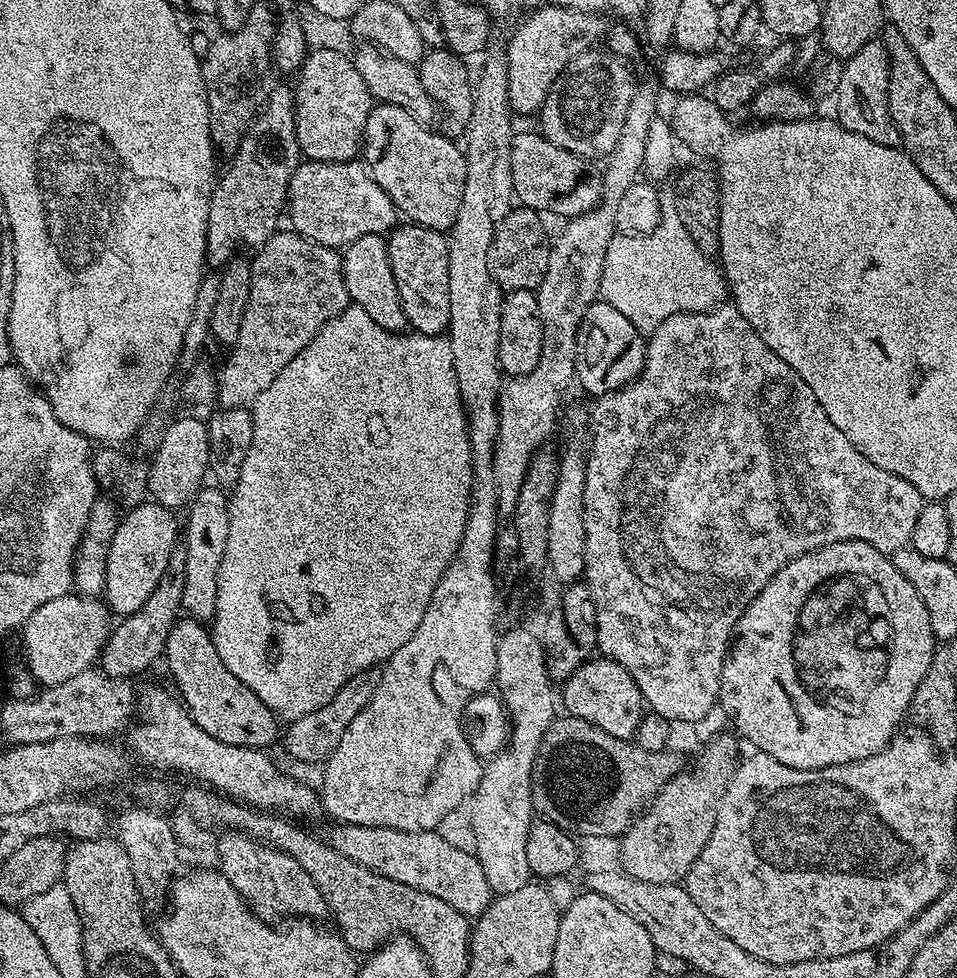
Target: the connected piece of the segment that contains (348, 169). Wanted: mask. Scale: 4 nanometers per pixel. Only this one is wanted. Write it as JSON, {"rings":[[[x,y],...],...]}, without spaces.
{"rings":[[[305,159],[294,170],[288,187],[288,203],[286,205],[287,219],[292,219],[291,231],[306,237],[307,240],[318,242],[327,248],[343,250],[354,238],[362,238],[362,234],[384,234],[397,223],[398,213],[396,204],[374,182],[368,173],[368,168],[359,159],[346,162],[322,162],[321,160]]]}

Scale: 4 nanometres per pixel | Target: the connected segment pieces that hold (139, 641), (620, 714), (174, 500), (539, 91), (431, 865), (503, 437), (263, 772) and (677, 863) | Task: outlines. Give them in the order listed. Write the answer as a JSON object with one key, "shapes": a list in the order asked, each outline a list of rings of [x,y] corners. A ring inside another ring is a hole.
{"shapes":[[[[176,547],[170,554],[170,562],[166,566],[166,574],[162,574],[162,582],[154,586],[154,594],[146,598],[146,606],[134,614],[123,617],[120,625],[111,629],[104,650],[100,653],[99,667],[107,676],[117,678],[133,678],[140,676],[152,663],[164,655],[166,638],[170,638],[170,630],[182,616],[182,586],[186,578],[186,550]]],[[[607,658],[590,659],[574,670],[571,678],[563,681],[562,688],[562,708],[567,715],[582,718],[614,738],[632,740],[635,737],[646,705],[634,678],[630,678],[628,671],[618,666],[618,662]]],[[[180,416],[160,436],[160,445],[156,448],[148,464],[148,496],[155,503],[173,510],[187,509],[196,497],[206,477],[209,475],[210,438],[208,426],[196,416]]],[[[551,2],[532,12],[512,32],[508,40],[508,103],[513,113],[528,116],[539,113],[550,86],[574,58],[605,39],[605,17],[594,12],[559,8]]],[[[357,824],[331,825],[333,828],[326,833],[326,839],[338,854],[346,854],[350,862],[358,862],[366,866],[368,870],[374,870],[382,874],[382,878],[394,878],[394,882],[403,882],[406,886],[414,886],[414,890],[426,890],[426,894],[434,894],[434,898],[442,898],[442,902],[450,902],[454,910],[458,910],[463,916],[475,918],[481,916],[487,910],[494,899],[494,893],[490,882],[486,882],[486,870],[482,870],[482,862],[476,857],[475,851],[459,848],[451,844],[444,836],[439,836],[439,831],[407,832],[406,830],[394,830],[382,826],[358,826]]],[[[655,87],[640,88],[633,91],[630,98],[630,106],[626,110],[626,122],[622,122],[622,134],[614,146],[614,150],[609,152],[606,163],[603,165],[604,181],[602,182],[602,199],[600,204],[594,206],[581,216],[571,217],[568,224],[560,232],[560,237],[551,241],[550,266],[546,266],[546,274],[542,278],[539,288],[535,289],[538,298],[538,314],[542,318],[542,358],[538,358],[538,366],[530,370],[530,374],[511,377],[500,389],[500,402],[498,414],[498,434],[496,435],[496,445],[492,455],[492,473],[496,479],[496,502],[499,511],[504,514],[511,514],[516,508],[518,490],[526,478],[528,464],[532,456],[545,447],[548,435],[552,432],[552,427],[556,424],[556,415],[560,412],[560,399],[564,396],[564,391],[571,384],[574,384],[576,367],[574,358],[576,357],[576,327],[586,310],[596,303],[600,296],[600,279],[602,278],[602,266],[606,262],[606,246],[610,246],[610,238],[618,235],[616,223],[618,222],[618,205],[621,204],[626,190],[634,186],[641,179],[644,159],[646,158],[646,133],[650,130],[650,122],[653,116],[657,115]]],[[[148,688],[138,696],[140,725],[127,733],[136,756],[152,768],[165,768],[168,772],[181,772],[193,776],[193,781],[225,794],[251,808],[285,815],[296,822],[308,822],[311,816],[321,815],[322,801],[317,789],[287,776],[267,755],[267,751],[246,746],[230,746],[210,738],[202,726],[193,722],[183,703],[171,691]]],[[[726,730],[707,741],[696,765],[689,772],[688,769],[682,770],[673,780],[666,782],[656,799],[647,805],[646,811],[629,824],[619,837],[619,867],[629,876],[659,884],[679,884],[687,877],[698,854],[702,854],[702,846],[706,846],[710,834],[714,834],[720,799],[741,759],[742,751],[735,739],[737,737]]]]}

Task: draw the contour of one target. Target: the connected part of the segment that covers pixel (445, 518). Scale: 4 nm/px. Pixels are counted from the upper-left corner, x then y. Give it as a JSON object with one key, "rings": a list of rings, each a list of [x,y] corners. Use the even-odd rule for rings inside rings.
{"rings":[[[355,306],[348,307],[345,312],[338,314],[330,322],[326,322],[326,326],[322,326],[322,330],[318,330],[318,334],[312,339],[310,346],[306,346],[306,350],[302,350],[302,354],[298,354],[298,358],[294,358],[294,362],[290,362],[290,366],[286,366],[282,370],[282,374],[278,374],[278,378],[274,378],[274,382],[270,386],[266,386],[266,390],[262,390],[262,394],[258,394],[250,411],[254,426],[254,442],[250,442],[250,450],[246,453],[246,462],[242,462],[242,474],[238,474],[238,482],[230,492],[228,501],[230,538],[226,538],[226,554],[222,558],[222,570],[218,570],[218,606],[210,621],[210,631],[218,658],[222,658],[222,666],[226,666],[226,670],[230,670],[230,674],[234,674],[234,678],[238,678],[238,682],[250,686],[250,690],[254,690],[254,694],[258,694],[258,698],[262,698],[262,702],[266,702],[266,706],[271,708],[277,717],[295,718],[326,706],[332,701],[334,694],[338,694],[338,690],[342,690],[342,686],[346,686],[346,682],[350,682],[350,678],[362,674],[368,668],[383,665],[399,648],[406,646],[406,642],[410,642],[410,634],[414,634],[414,630],[418,630],[418,622],[422,622],[422,614],[426,614],[426,606],[430,606],[434,586],[438,586],[442,574],[450,566],[466,526],[474,479],[472,452],[469,450],[468,442],[468,420],[464,417],[464,403],[458,390],[452,351],[447,339],[443,335],[424,336],[420,332],[413,331],[409,331],[407,334],[387,332],[382,330],[382,326],[378,326],[378,322],[374,322],[374,318],[370,318],[370,314],[366,314],[366,310]]]}

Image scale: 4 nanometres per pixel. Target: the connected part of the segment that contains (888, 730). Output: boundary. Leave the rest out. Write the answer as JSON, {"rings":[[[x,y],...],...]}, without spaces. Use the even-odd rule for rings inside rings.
{"rings":[[[861,540],[834,542],[786,562],[786,566],[782,566],[782,570],[778,570],[778,574],[774,574],[774,578],[770,578],[770,582],[766,582],[766,586],[762,586],[760,593],[746,606],[733,631],[732,643],[728,645],[728,653],[722,666],[718,702],[726,710],[731,727],[741,737],[744,735],[753,744],[751,747],[755,751],[764,752],[770,758],[778,758],[782,766],[814,770],[858,762],[862,758],[878,754],[892,743],[898,732],[896,727],[903,716],[905,719],[910,702],[914,698],[914,690],[918,690],[918,682],[922,682],[922,674],[926,674],[930,666],[937,643],[932,634],[926,602],[918,598],[918,590],[914,590],[914,586],[910,586],[910,582],[906,582],[906,578],[898,574],[898,570],[885,553],[874,550],[874,546]]]}

